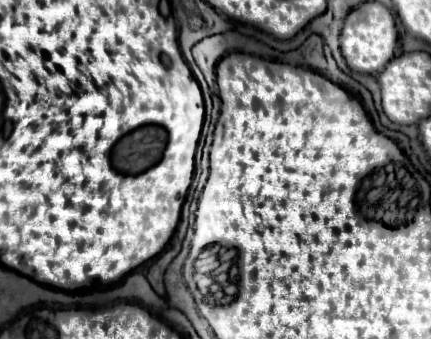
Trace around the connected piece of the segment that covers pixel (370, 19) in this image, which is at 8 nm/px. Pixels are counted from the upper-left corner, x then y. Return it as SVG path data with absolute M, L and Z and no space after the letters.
M364 2L358 8L350 10L350 14L344 20L340 48L342 48L342 56L348 68L354 72L380 74L386 62L394 56L396 42L398 42L398 32L394 26L394 18L390 10L380 2Z

